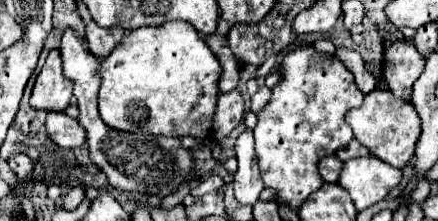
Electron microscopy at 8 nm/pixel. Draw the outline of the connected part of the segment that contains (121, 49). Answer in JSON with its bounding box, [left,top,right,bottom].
[98,21,222,137]

